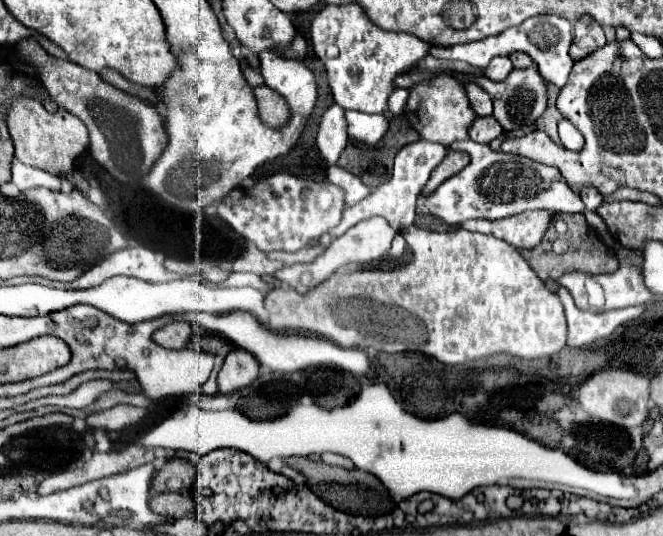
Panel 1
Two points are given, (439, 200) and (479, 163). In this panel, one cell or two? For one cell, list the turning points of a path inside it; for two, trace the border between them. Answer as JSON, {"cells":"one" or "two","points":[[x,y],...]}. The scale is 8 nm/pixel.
{"cells":"one","points":[[448,187],[462,184]]}

